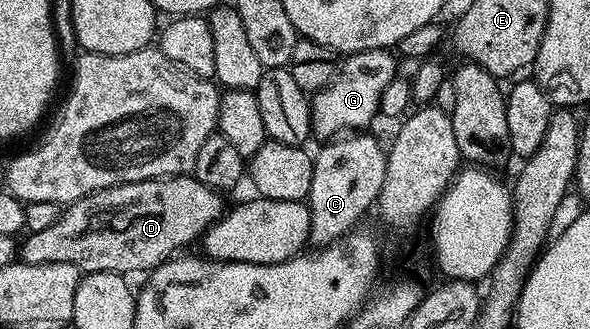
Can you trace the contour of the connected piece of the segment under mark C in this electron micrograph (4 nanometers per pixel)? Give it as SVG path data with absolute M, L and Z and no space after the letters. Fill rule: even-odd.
M350 132L327 141L319 154L313 155L310 207L310 242L315 247L327 246L345 234L351 233L358 222L377 203L384 188L386 175L385 145L381 146L370 132Z

